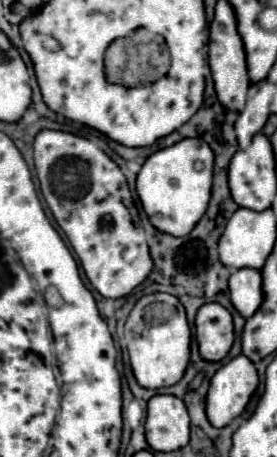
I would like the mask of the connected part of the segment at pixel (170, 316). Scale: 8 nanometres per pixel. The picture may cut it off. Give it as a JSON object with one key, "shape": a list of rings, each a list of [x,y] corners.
{"shape":[[[168,293],[144,295],[124,325],[124,339],[136,381],[146,389],[162,389],[178,383],[190,361],[190,327],[182,303]]]}

